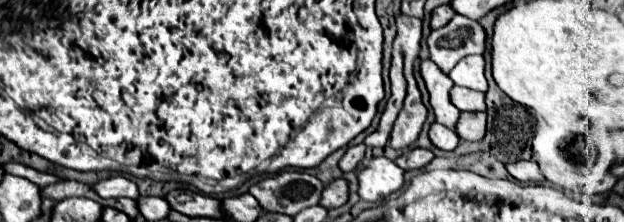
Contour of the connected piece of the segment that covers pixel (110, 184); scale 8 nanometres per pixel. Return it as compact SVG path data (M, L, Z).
M112 176L108 180L102 180L98 184L94 184L94 190L102 196L102 198L140 198L140 190L136 186L134 180L128 180L124 176Z

